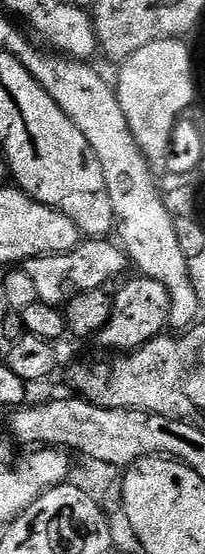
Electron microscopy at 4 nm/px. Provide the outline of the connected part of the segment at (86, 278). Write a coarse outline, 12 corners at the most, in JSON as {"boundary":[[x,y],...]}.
{"boundary":[[85,239],[23,271],[55,307],[62,289],[99,289],[127,268],[114,242]]}

